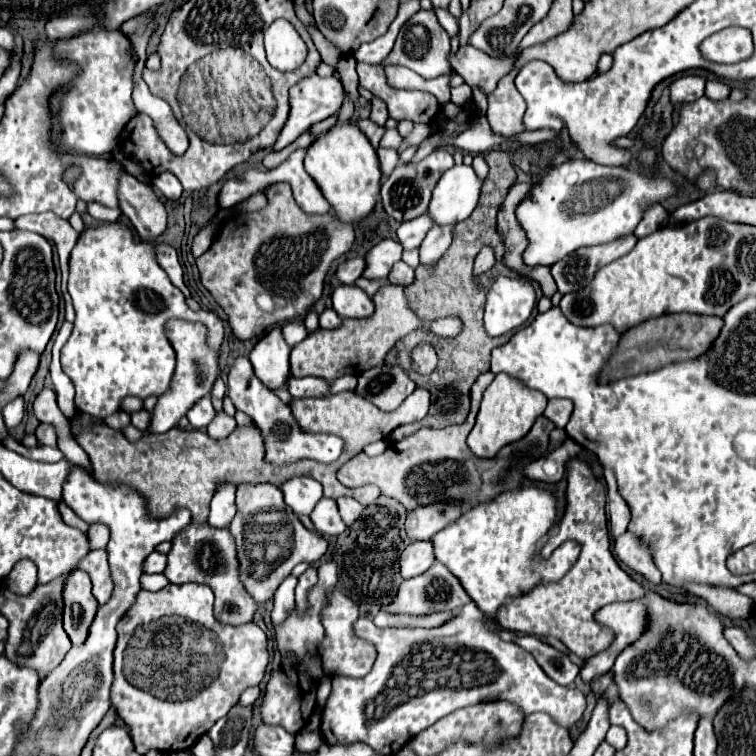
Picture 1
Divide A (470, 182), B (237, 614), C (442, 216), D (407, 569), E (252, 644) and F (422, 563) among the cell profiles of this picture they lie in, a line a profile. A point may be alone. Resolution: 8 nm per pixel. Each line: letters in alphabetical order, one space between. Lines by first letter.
A C
B
D F
E

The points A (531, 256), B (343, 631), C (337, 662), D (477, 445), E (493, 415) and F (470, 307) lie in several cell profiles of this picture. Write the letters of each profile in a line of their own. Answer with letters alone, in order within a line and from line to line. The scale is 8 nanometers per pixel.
A
B C
D E
F

